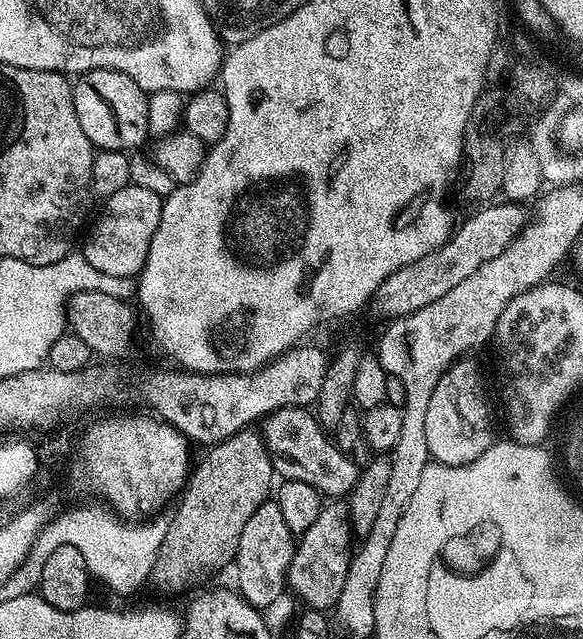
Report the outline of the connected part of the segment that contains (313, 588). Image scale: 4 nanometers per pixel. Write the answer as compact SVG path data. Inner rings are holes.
M338 498L323 503L316 522L312 522L312 526L308 526L308 530L304 530L297 537L294 557L286 574L286 583L289 591L294 591L306 603L307 609L325 613L333 609L334 603L340 598L340 589L344 586L344 578L348 578L352 555L350 540L352 541L350 510Z

